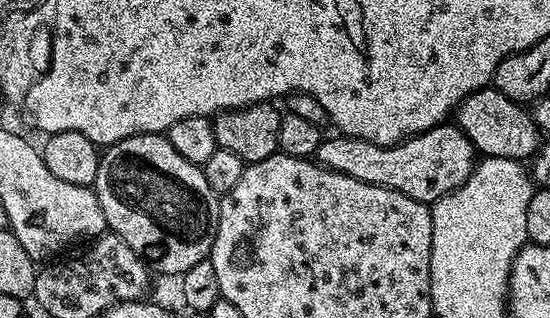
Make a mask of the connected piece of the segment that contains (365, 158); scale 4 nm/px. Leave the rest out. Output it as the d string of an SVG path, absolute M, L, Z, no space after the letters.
M452 122L438 124L421 136L412 136L391 146L343 134L335 135L329 140L328 137L321 139L314 157L317 164L374 186L398 190L406 194L406 198L414 198L429 206L466 183L478 163L478 153L470 138L466 138L464 131Z

